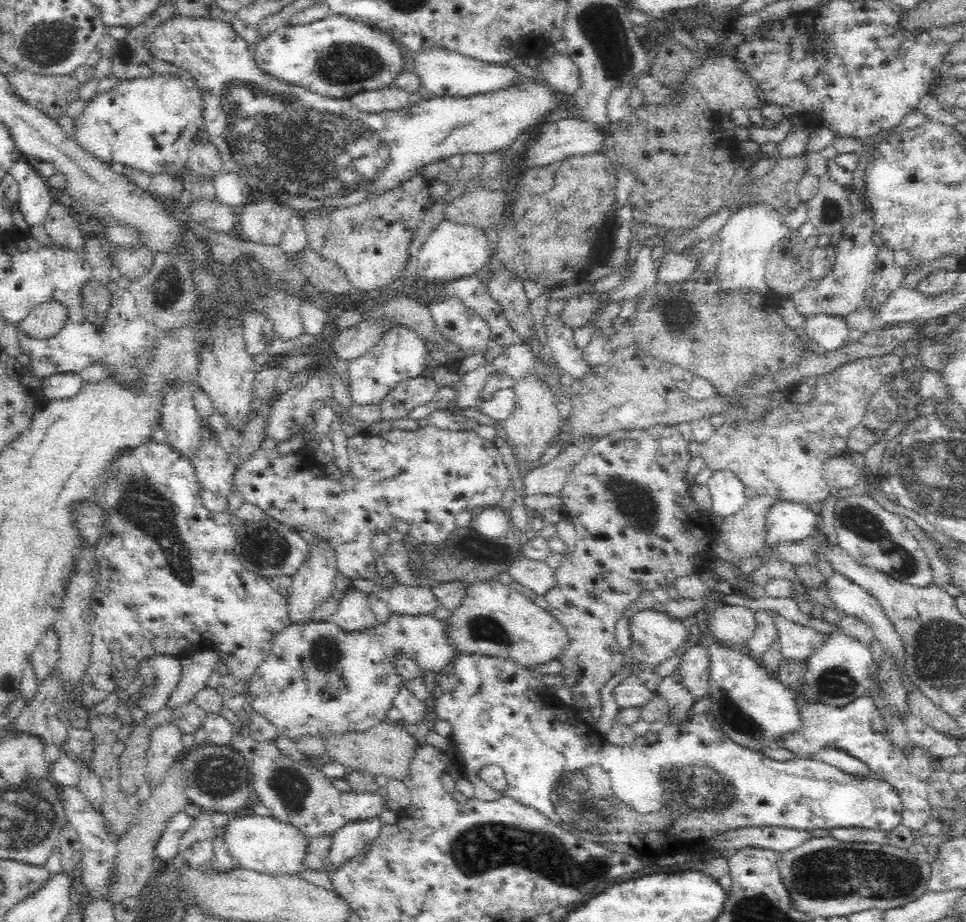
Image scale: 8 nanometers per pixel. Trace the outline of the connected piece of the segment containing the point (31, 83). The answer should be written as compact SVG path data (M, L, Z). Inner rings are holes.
M28 69L5 74L13 93L26 105L50 119L60 117L80 96L80 83L74 75L37 75Z

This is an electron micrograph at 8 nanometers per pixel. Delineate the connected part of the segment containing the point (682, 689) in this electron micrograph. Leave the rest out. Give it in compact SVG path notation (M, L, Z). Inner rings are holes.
M673 671L669 676L661 678L654 690L667 704L669 724L684 724L693 717L693 706L699 698L684 683L682 675Z

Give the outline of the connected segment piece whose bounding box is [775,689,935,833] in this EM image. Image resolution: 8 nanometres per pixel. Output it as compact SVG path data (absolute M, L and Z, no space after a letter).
M792 689L789 691L795 700L800 724L798 729L784 733L775 747L788 750L794 758L819 758L820 752L832 749L845 752L848 756L862 761L879 780L889 784L901 798L902 824L914 833L922 830L931 816L928 780L933 770L931 764L935 758L929 752L917 748L911 751L896 748L888 739L884 730L884 719L868 694L846 706L834 707L816 701L808 694L800 695Z

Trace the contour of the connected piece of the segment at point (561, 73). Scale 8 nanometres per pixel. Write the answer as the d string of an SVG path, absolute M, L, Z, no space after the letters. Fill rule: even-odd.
M554 54L547 60L538 60L535 66L542 74L544 82L557 91L573 95L579 83L579 70L575 62L566 54Z

